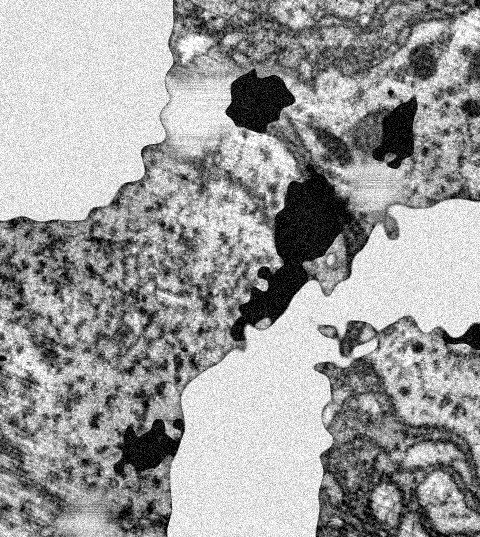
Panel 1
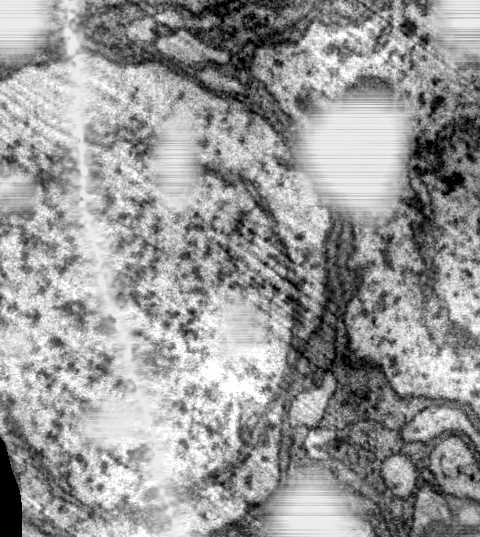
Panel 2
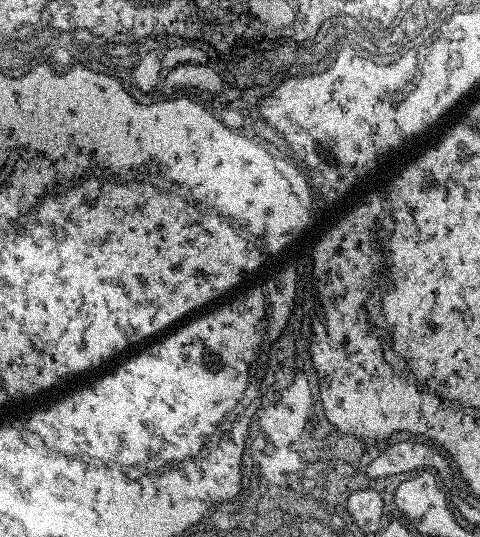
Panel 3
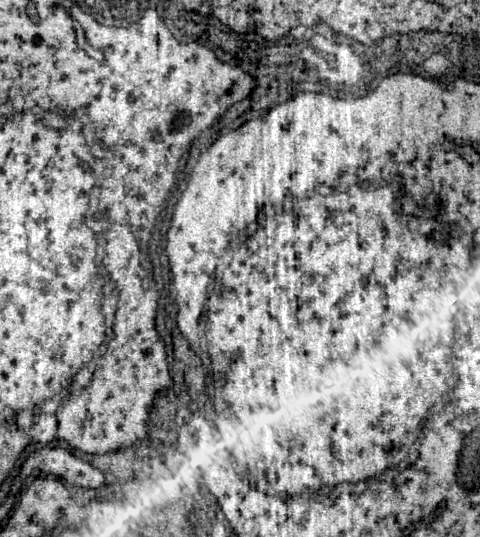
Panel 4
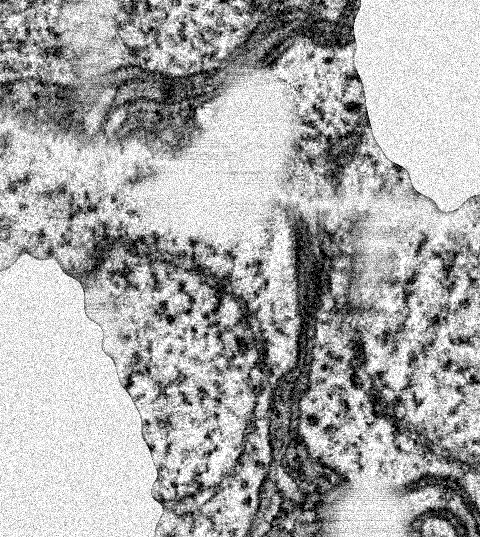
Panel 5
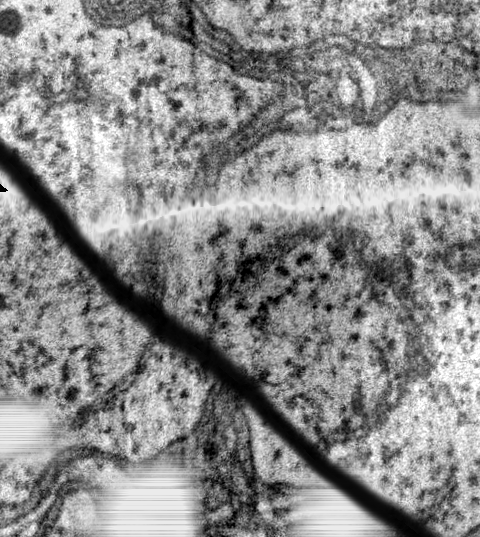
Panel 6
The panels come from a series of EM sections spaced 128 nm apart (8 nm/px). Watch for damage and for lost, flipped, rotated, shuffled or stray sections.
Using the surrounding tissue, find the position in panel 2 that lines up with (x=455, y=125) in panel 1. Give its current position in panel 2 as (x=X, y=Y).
(x=443, y=86)

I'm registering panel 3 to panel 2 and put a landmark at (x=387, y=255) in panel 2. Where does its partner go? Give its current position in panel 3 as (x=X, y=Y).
(x=372, y=269)

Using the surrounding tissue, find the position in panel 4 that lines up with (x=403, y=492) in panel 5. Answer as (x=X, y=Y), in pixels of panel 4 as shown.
(x=87, y=461)

